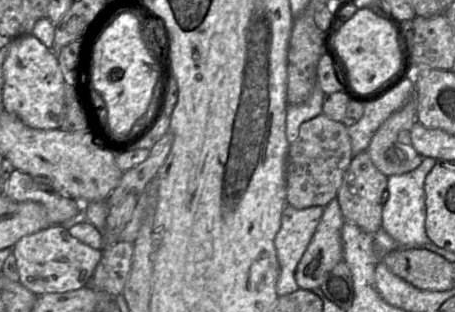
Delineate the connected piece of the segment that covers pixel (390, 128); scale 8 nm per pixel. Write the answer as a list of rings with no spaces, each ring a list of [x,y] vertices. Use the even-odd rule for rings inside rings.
[[[414,98],[405,103],[399,110],[393,113],[377,130],[371,139],[367,148],[367,152],[375,165],[375,167],[384,175],[401,175],[416,169],[423,161],[423,157],[419,155],[411,146],[410,130],[417,122],[417,108]],[[397,147],[407,153],[407,161],[404,164],[393,164],[386,159],[386,152]]]

